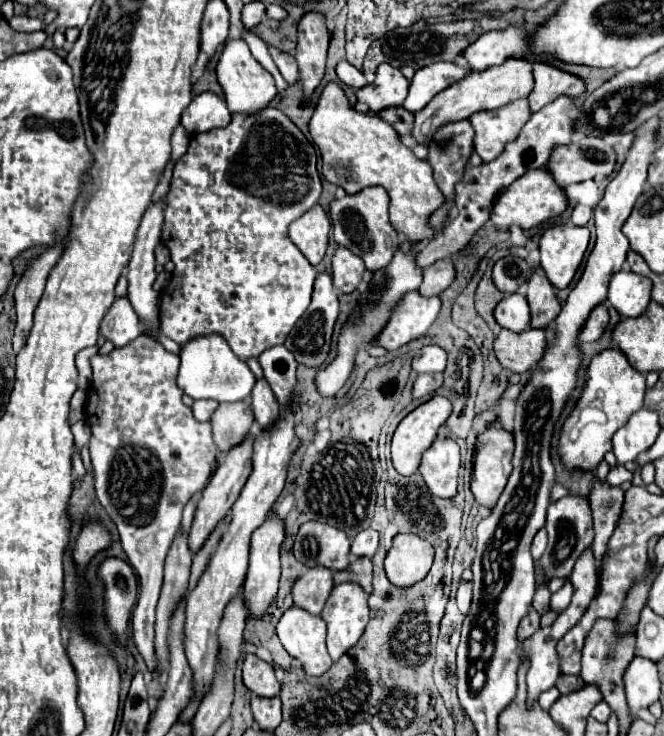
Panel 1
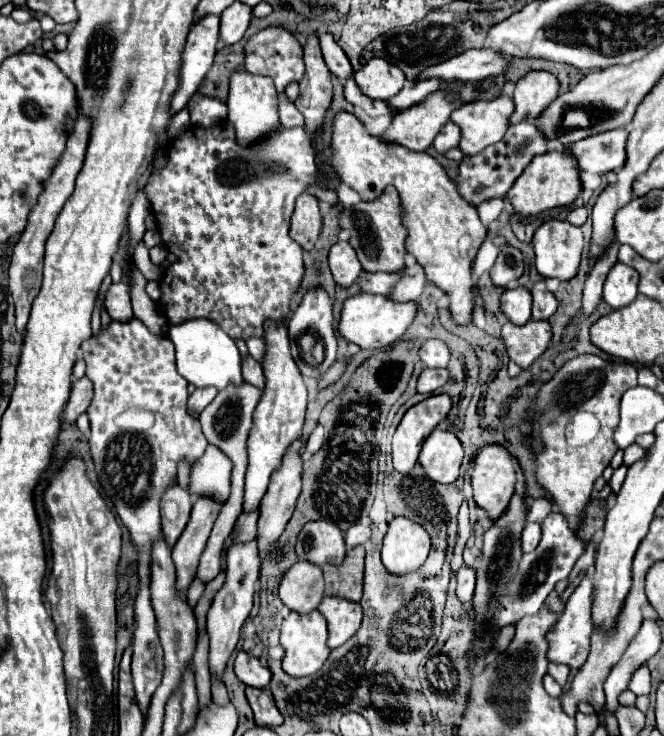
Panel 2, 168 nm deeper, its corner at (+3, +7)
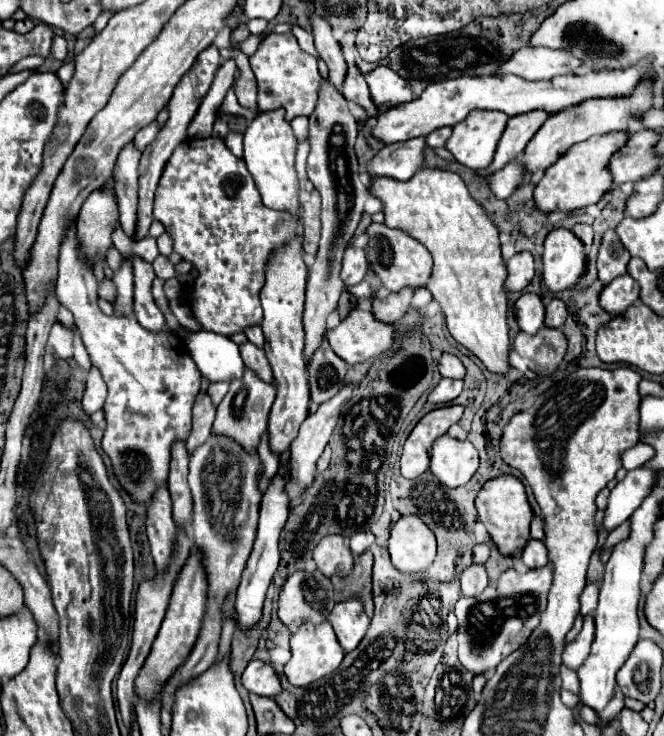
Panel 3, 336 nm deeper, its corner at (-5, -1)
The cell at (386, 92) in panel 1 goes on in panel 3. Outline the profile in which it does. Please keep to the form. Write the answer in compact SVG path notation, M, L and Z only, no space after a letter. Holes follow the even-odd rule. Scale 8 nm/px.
M377 66L365 78L371 90L371 100L375 102L375 108L379 112L413 100L411 86L407 84L407 80L403 80L397 72L387 66Z

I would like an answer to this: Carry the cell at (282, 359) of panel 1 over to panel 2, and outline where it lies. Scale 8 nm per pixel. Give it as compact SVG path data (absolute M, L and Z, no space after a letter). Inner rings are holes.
M251 338L251 340L247 340L247 348L249 348L249 354L261 364L263 356L265 356L265 350L267 350L265 340L263 338Z

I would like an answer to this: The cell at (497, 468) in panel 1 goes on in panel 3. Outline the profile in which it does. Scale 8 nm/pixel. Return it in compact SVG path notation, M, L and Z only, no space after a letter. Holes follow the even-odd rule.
M501 476L501 478L489 480L481 488L481 492L475 500L475 506L479 512L479 520L485 524L493 544L497 546L497 550L503 556L513 556L515 552L525 548L525 544L529 540L529 524L531 524L533 512L527 502L525 486L515 476Z

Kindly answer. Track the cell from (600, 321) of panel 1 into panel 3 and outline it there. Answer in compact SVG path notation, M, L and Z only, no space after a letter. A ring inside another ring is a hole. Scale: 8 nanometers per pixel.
M607 230L601 240L601 248L597 254L597 270L599 270L599 280L603 284L609 284L613 278L623 276L627 272L627 262L631 254L627 248L623 248L619 236L615 230Z

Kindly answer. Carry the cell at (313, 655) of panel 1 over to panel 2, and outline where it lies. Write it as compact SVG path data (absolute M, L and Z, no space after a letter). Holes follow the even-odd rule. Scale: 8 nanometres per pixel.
M289 612L281 626L281 646L285 648L283 670L291 676L311 676L329 656L327 626L321 612Z

